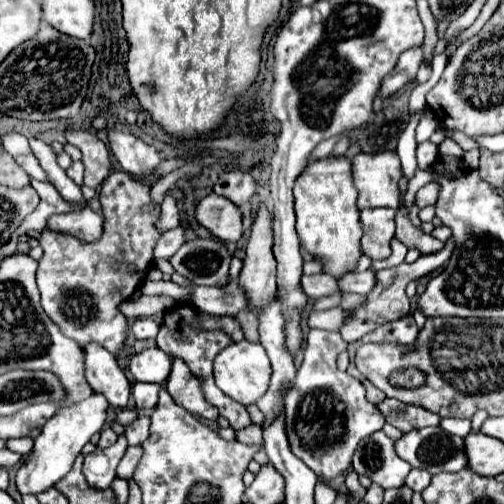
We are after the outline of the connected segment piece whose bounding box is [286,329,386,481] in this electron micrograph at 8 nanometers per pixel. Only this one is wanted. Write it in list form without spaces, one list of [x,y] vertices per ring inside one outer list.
[[[310,329],[306,343],[304,361],[286,397],[286,433],[294,455],[318,473],[322,481],[330,481],[350,467],[358,441],[380,431],[386,419],[366,399],[364,385],[348,373],[338,371],[336,357],[348,347],[340,333]]]

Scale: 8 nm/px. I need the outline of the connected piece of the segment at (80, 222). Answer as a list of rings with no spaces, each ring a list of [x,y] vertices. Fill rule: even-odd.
[[[92,209],[52,215],[48,219],[48,229],[62,235],[72,235],[82,243],[96,243],[102,237],[102,215]]]

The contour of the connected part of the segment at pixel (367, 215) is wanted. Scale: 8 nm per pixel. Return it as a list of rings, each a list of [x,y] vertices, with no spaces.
[[[364,209],[360,221],[364,230],[364,255],[370,259],[386,259],[390,255],[388,243],[394,237],[394,209]]]

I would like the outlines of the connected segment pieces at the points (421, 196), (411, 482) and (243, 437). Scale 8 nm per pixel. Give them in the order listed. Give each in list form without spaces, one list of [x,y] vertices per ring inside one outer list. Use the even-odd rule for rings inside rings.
[[[428,183],[428,185],[424,185],[424,187],[416,193],[416,203],[418,203],[418,207],[434,205],[434,203],[436,203],[436,197],[438,197],[438,191],[440,191],[440,185],[438,185],[438,183]]]
[[[412,469],[406,477],[406,487],[410,487],[414,493],[422,493],[430,485],[432,475],[426,473],[424,469]]]
[[[253,424],[242,431],[236,432],[236,439],[247,445],[258,445],[263,446],[263,436],[262,436],[262,428]]]

